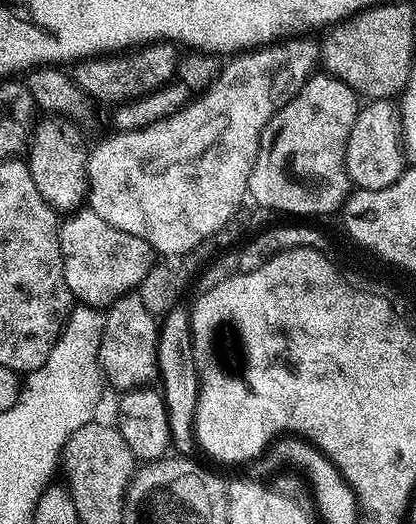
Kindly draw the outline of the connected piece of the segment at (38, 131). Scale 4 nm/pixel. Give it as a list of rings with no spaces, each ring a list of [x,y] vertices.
[[[43,117],[36,122],[32,132],[29,150],[25,155],[27,168],[31,171],[33,185],[37,185],[37,193],[57,213],[71,213],[84,206],[87,199],[87,156],[88,148],[83,148],[83,135],[72,120],[66,117]]]

